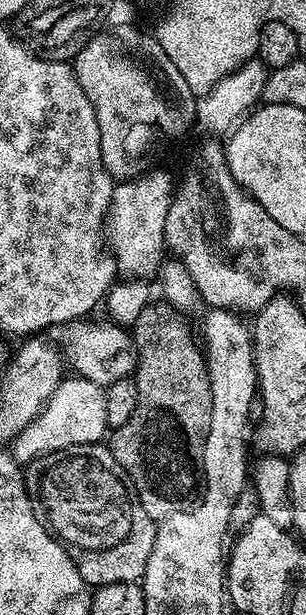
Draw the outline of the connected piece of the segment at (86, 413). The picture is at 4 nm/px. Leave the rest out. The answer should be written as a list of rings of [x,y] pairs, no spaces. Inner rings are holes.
[[[78,376],[64,377],[59,385],[50,391],[36,418],[24,427],[18,435],[18,453],[35,454],[38,450],[51,450],[67,441],[71,446],[99,444],[108,433],[107,395],[104,387]],[[103,433],[104,438],[103,438]]]

